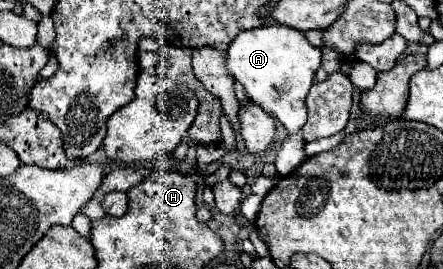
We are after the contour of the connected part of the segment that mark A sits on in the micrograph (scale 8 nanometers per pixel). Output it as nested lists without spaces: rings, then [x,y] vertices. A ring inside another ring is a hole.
[[[262,25],[258,29],[242,31],[228,47],[228,71],[244,85],[254,103],[288,127],[289,134],[274,159],[274,165],[282,177],[290,175],[306,159],[306,141],[302,141],[302,125],[306,123],[306,95],[314,81],[314,73],[320,67],[320,59],[322,51],[310,45],[304,33],[298,33],[286,25]]]

